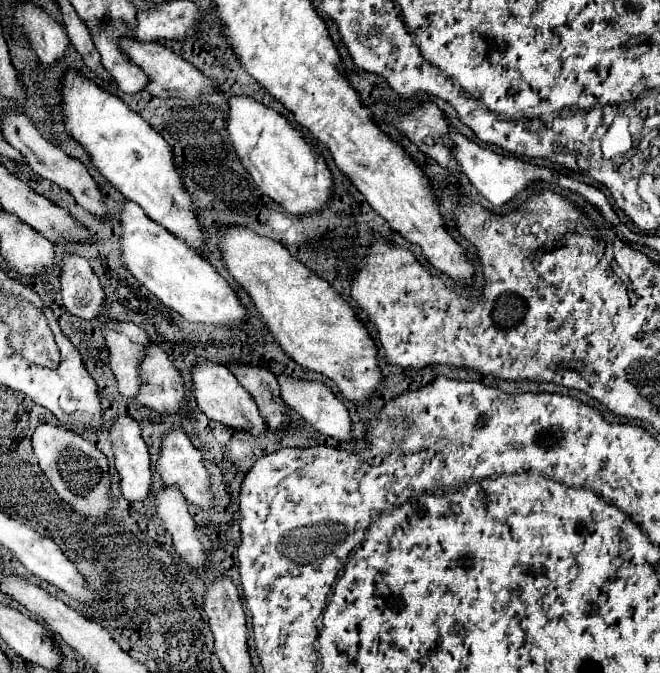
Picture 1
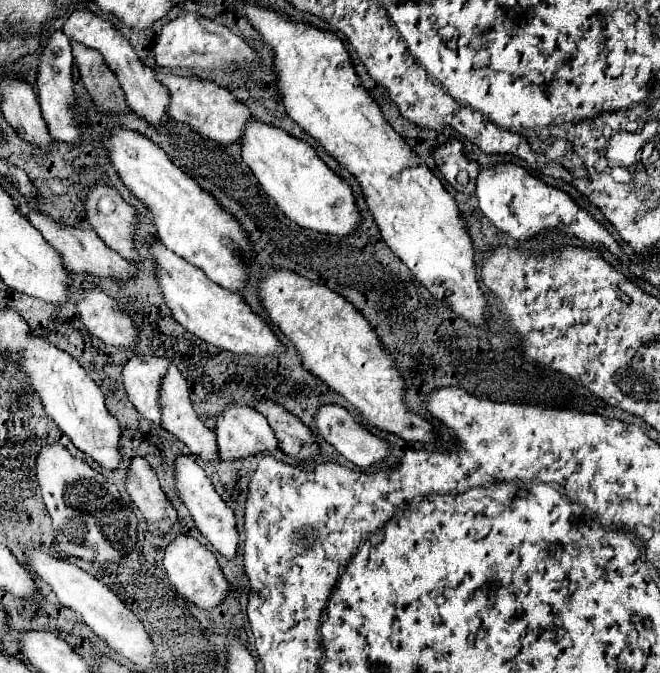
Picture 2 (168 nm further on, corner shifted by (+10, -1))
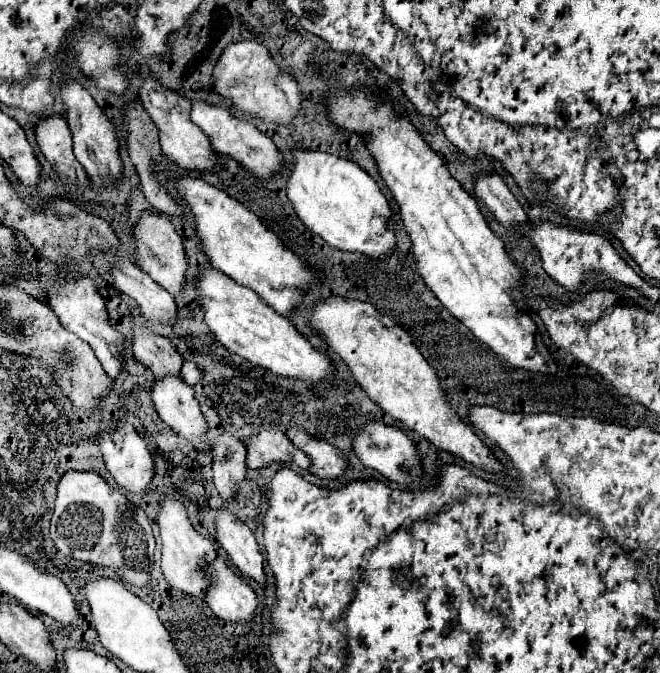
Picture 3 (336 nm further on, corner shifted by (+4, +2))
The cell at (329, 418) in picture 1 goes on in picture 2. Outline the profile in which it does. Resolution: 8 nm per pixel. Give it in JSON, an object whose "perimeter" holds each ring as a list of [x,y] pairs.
{"perimeter":[[[324,405],[324,407],[320,407],[318,413],[316,413],[316,423],[318,423],[318,433],[330,445],[334,445],[348,461],[352,461],[360,469],[368,469],[368,467],[380,463],[382,459],[386,459],[390,455],[390,445],[382,437],[370,433],[348,409],[340,407],[340,405]]]}

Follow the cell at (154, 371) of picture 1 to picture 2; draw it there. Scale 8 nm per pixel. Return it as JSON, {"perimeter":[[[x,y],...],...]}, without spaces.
{"perimeter":[[[172,363],[170,371],[164,377],[162,389],[160,389],[160,403],[162,403],[162,427],[172,433],[174,437],[178,437],[180,441],[184,441],[188,445],[188,449],[192,451],[192,455],[204,459],[204,461],[220,461],[220,451],[218,451],[218,441],[216,441],[216,433],[212,429],[208,429],[194,413],[194,407],[190,403],[188,397],[188,383],[184,379],[184,375],[178,371],[178,367]]]}

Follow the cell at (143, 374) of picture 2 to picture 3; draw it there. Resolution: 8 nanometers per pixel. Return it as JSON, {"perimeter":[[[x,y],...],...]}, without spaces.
{"perimeter":[[[168,374],[156,378],[150,394],[158,416],[184,438],[194,440],[208,428],[198,400],[194,398],[194,388],[188,386],[180,376]]]}

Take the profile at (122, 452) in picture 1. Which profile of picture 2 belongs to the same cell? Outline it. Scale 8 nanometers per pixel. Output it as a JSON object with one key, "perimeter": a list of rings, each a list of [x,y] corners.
{"perimeter":[[[142,457],[132,459],[126,477],[126,489],[136,507],[140,509],[140,513],[144,515],[148,531],[156,537],[164,537],[166,533],[170,533],[178,519],[178,513],[168,501],[166,493],[162,491],[158,477],[146,459]]]}

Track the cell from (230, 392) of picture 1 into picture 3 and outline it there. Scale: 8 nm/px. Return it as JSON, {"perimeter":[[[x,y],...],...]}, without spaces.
{"perimeter":[[[278,428],[262,430],[250,438],[244,440],[244,446],[248,448],[248,468],[262,468],[270,462],[294,462],[300,468],[308,468],[310,460],[302,450],[298,450],[288,436]]]}

